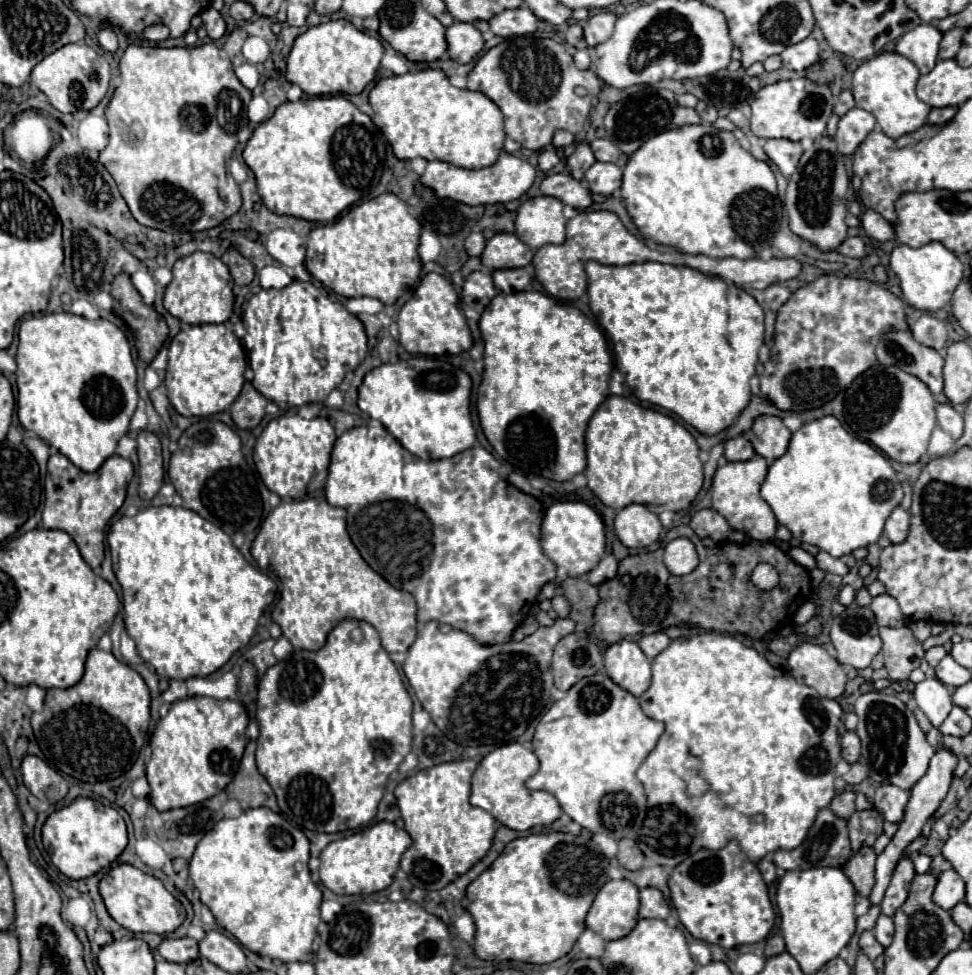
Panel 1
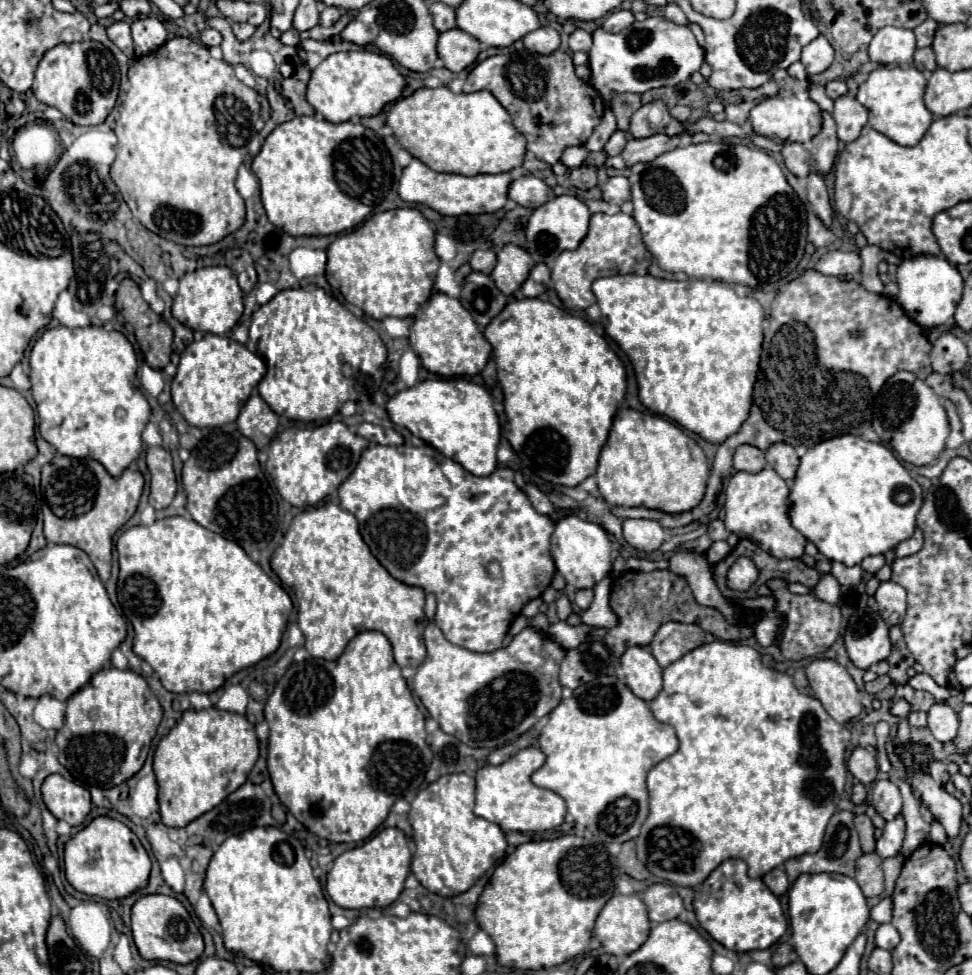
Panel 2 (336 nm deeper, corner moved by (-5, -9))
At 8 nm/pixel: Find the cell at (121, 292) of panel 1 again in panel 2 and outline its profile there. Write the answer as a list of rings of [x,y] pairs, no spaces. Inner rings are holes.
[[[126,278],[120,282],[116,292],[116,310],[122,314],[126,324],[130,322],[134,326],[146,362],[152,368],[162,370],[170,362],[172,354],[172,328],[162,320],[162,316],[150,310],[134,280]]]

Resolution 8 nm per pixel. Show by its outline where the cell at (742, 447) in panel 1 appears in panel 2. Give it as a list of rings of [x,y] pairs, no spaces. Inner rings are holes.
[[[740,446],[734,452],[734,468],[736,470],[744,470],[744,472],[760,472],[764,470],[766,460],[764,460],[764,452],[756,446]]]

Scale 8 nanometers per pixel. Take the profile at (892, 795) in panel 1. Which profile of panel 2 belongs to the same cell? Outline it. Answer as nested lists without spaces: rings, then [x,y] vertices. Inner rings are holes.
[[[878,780],[870,786],[870,798],[872,806],[884,820],[892,820],[892,816],[898,816],[902,812],[902,796],[894,782],[890,780]]]

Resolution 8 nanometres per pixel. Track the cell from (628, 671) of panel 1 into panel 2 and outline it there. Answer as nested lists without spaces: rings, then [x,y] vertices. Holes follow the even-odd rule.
[[[632,646],[620,656],[616,676],[646,702],[654,700],[662,690],[662,668],[652,652],[642,646]]]

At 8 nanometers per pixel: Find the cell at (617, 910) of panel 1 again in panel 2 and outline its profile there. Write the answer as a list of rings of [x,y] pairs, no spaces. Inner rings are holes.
[[[616,894],[606,902],[602,912],[598,914],[594,934],[598,936],[598,940],[602,942],[602,948],[608,954],[624,958],[624,956],[632,954],[632,952],[636,952],[644,944],[644,940],[650,934],[650,926],[652,924],[648,920],[648,910],[646,910],[646,904],[640,900],[640,896],[636,896],[636,894],[632,894],[632,896]]]

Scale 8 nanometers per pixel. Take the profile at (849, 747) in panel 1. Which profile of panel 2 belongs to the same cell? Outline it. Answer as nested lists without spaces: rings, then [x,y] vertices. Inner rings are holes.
[[[854,748],[854,752],[848,758],[848,770],[856,780],[868,786],[876,780],[878,764],[876,764],[874,754],[870,754],[866,748]]]

